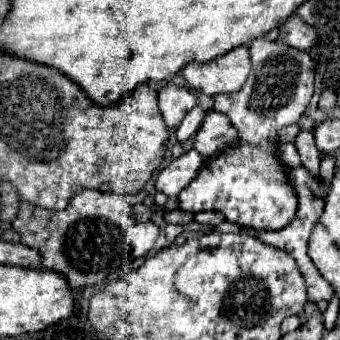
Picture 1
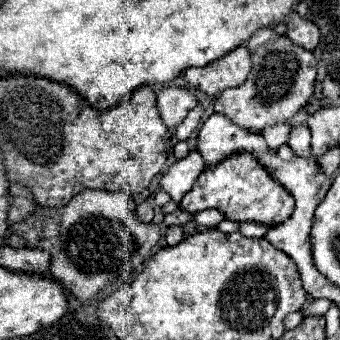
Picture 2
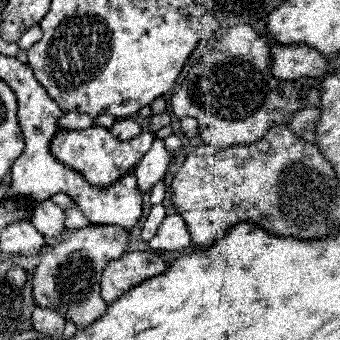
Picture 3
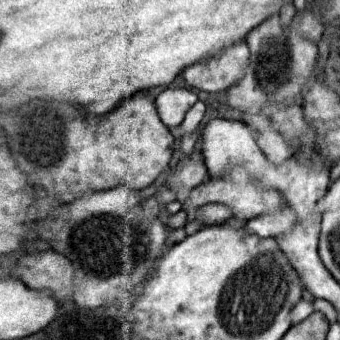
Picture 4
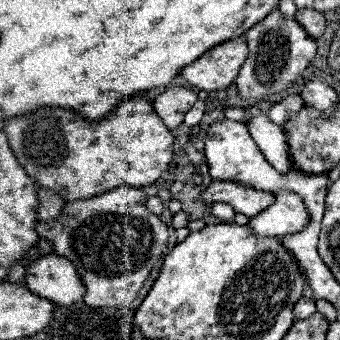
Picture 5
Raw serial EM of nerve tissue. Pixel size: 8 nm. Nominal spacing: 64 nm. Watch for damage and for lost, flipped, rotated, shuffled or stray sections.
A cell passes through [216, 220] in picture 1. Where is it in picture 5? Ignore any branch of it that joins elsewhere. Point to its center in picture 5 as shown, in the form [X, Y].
[223, 212]

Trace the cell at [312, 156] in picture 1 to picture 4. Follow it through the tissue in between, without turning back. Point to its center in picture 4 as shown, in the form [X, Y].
[290, 122]

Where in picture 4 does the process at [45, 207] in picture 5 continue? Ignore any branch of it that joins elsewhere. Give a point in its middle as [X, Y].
[41, 205]

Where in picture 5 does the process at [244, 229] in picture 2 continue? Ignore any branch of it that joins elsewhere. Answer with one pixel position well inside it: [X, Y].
[289, 215]

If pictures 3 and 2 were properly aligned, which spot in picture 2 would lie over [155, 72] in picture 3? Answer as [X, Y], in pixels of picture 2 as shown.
[176, 269]

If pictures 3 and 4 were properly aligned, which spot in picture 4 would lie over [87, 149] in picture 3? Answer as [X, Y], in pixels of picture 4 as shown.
[251, 198]

